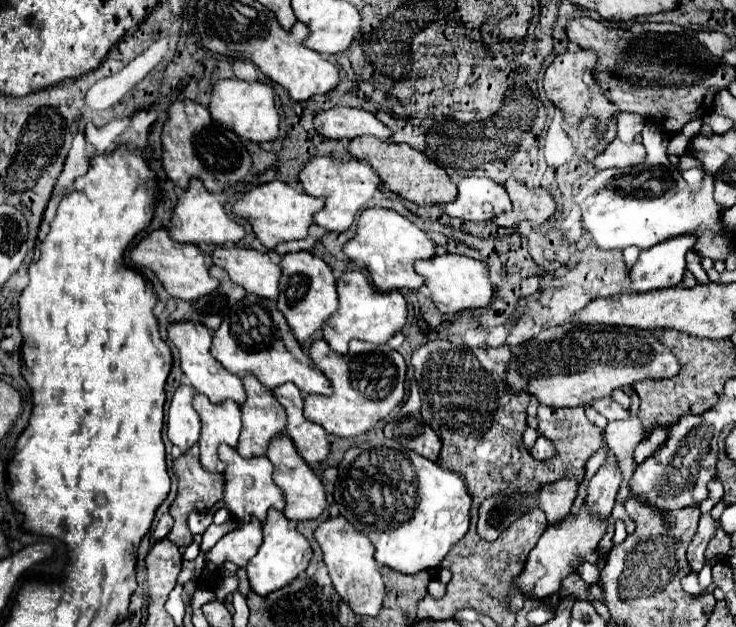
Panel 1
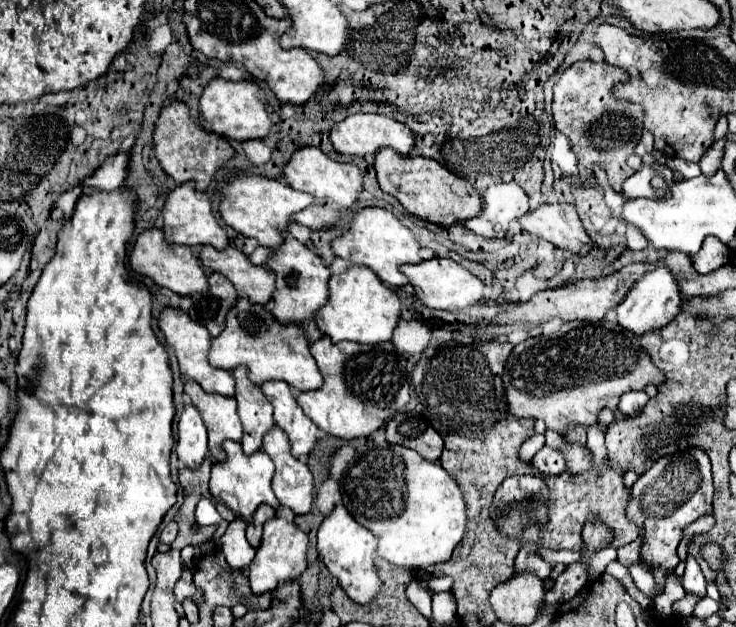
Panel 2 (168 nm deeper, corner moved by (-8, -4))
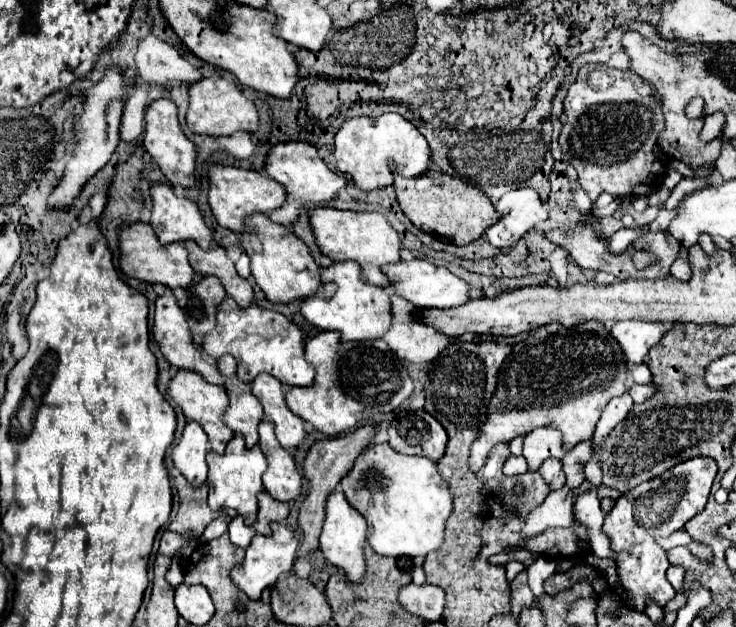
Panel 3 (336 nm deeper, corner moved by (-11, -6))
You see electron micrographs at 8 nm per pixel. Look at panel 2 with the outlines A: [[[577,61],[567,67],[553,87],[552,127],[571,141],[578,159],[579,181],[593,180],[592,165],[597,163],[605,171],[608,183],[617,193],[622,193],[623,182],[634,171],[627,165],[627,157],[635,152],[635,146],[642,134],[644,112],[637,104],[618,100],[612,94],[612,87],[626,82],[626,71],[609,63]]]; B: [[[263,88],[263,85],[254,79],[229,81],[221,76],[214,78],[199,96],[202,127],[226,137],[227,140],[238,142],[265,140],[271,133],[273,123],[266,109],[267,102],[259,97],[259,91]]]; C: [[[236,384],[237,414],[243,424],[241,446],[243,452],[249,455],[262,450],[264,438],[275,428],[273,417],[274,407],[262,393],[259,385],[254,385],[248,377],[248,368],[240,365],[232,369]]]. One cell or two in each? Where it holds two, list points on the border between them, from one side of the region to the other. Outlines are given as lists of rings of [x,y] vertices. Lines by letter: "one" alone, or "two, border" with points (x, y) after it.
A: one
B: one
C: one

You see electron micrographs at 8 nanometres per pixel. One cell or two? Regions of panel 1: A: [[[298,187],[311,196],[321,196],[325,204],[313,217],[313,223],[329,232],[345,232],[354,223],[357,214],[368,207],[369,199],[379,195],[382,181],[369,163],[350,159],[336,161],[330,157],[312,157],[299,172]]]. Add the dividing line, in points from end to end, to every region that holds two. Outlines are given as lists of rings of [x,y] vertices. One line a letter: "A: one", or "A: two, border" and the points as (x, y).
A: one

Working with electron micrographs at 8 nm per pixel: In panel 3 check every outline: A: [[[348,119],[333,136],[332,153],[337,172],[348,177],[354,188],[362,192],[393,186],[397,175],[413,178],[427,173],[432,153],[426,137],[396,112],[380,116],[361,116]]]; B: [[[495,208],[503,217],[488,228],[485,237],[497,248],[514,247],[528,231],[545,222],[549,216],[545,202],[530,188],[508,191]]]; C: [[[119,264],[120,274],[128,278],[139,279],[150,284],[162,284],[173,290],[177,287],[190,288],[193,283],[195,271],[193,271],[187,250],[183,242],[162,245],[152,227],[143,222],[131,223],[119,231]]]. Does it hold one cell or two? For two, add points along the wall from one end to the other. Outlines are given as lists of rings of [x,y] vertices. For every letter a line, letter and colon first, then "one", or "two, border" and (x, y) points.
A: one
B: one
C: one

